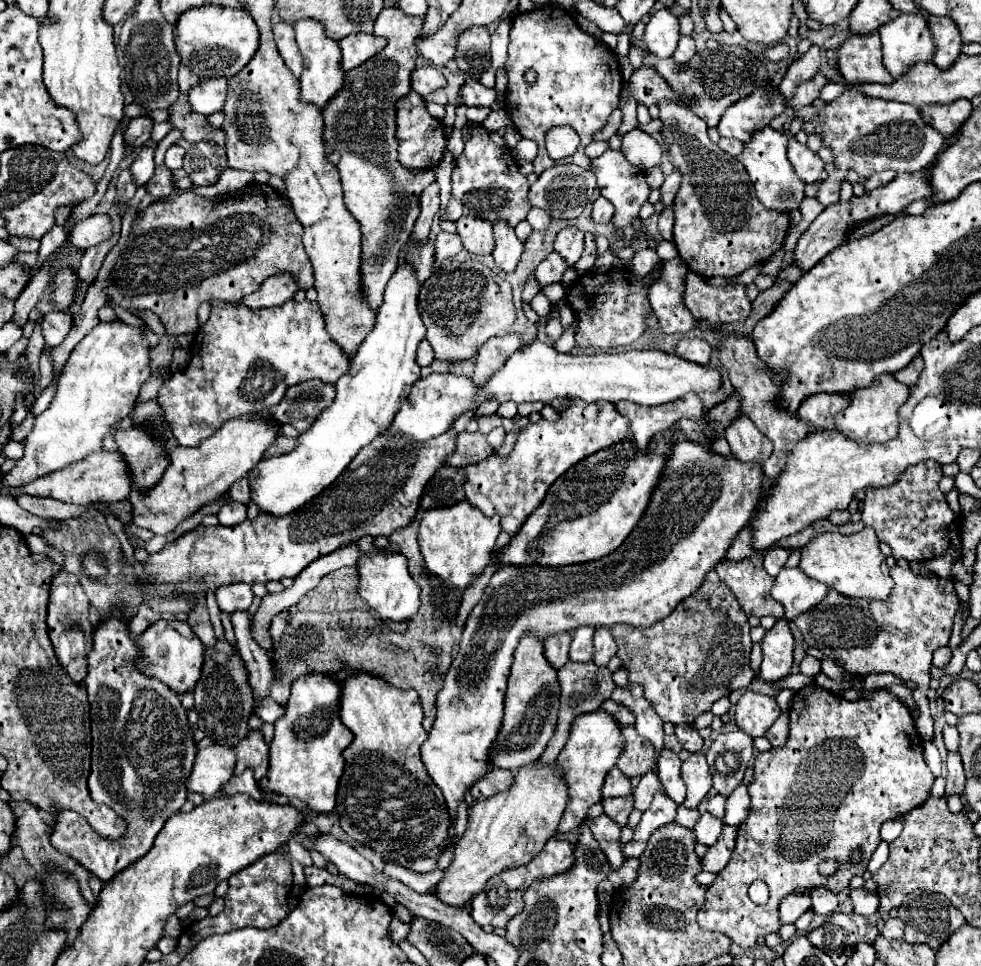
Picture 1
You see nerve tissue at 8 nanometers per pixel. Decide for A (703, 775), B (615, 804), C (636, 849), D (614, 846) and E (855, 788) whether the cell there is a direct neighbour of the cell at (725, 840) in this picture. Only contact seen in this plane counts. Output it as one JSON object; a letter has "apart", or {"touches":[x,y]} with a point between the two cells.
{"A":"apart","B":"apart","C":"apart","D":"apart","E":{"touches":[732,851]}}

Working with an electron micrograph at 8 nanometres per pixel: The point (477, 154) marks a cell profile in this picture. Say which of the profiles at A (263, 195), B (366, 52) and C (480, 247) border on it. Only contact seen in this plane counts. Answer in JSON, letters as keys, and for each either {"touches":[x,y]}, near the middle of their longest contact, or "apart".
{"A":"apart","B":"apart","C":{"touches":[476,216]}}

